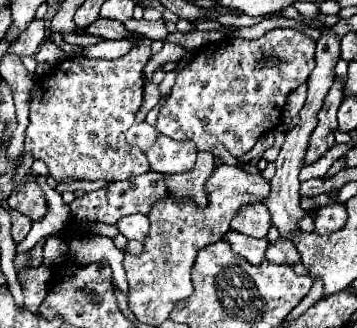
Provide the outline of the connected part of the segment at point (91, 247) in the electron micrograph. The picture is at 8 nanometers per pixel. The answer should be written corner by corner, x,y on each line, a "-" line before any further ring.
97,235
73,237
69,243
69,249
71,249
69,251
71,257
81,265
107,261
113,269
113,281
117,283
117,287
123,293
129,291
125,269
123,269
123,251
117,249
109,237
97,237

